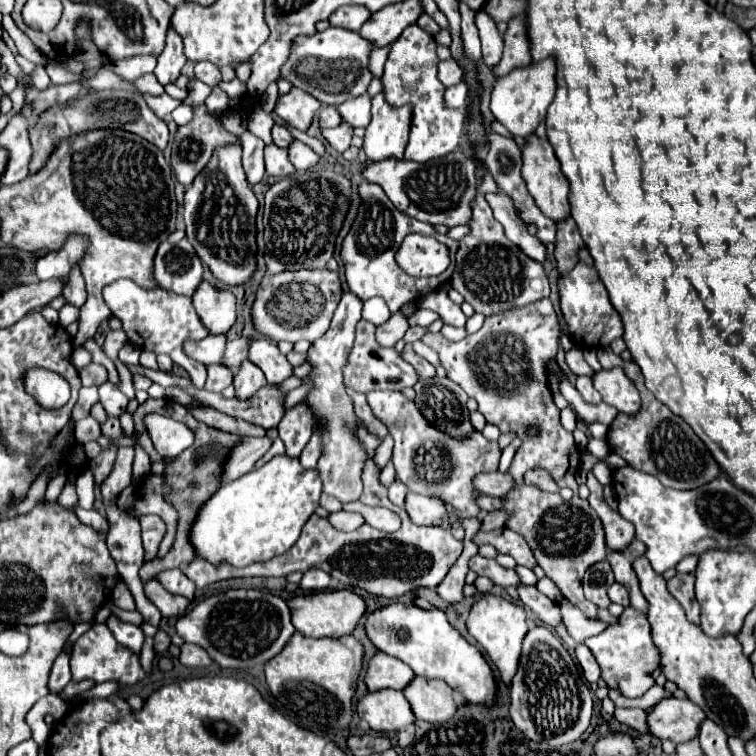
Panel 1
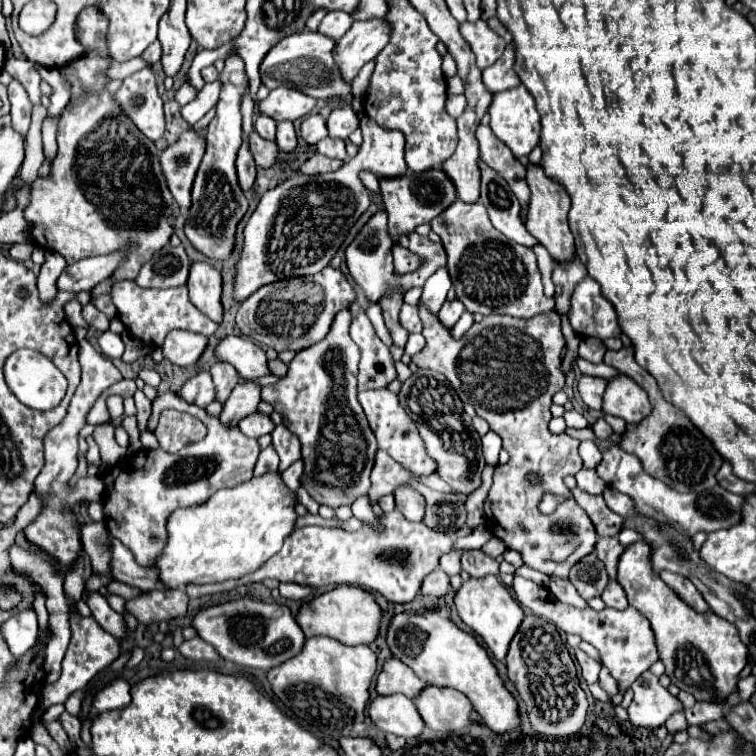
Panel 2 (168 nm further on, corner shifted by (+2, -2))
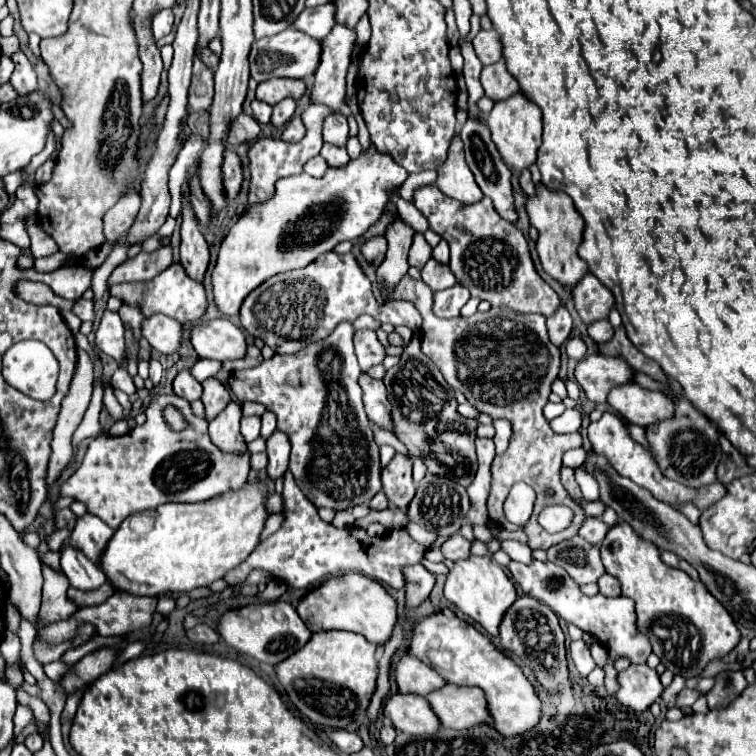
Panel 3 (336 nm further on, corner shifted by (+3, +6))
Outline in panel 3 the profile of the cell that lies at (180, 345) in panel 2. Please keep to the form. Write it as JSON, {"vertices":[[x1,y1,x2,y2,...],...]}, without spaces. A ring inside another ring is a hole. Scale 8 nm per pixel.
{"vertices":[[154,314,154,318,144,318,142,336,162,354,174,354,182,346,182,324,178,320]]}

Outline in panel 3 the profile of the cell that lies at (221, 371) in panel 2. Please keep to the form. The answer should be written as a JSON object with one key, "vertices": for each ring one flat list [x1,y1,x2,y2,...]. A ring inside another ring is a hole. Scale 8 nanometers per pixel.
{"vertices":[[206,378,202,382,204,386,204,394,202,394,202,402,206,406,206,420,212,420,214,416,218,416,226,404,230,402,230,392,226,388,224,382,216,380,216,378]]}

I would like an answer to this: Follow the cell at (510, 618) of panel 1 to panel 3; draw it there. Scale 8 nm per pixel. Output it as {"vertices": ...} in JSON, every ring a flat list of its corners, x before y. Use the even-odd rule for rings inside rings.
{"vertices":[[470,556,470,558,460,560,460,562,454,564,454,568,450,570,450,574,446,578,444,596,454,606,458,606,466,616,470,616,472,620,482,624,482,628,490,636,498,636,500,622,502,622,506,610,510,608,510,602,516,602,516,598,518,598,516,586,504,574,502,566,496,564,494,560,482,558,482,556]]}

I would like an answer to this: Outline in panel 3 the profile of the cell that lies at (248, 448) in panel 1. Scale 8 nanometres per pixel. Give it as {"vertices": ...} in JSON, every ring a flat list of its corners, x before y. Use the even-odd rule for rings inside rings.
{"vertices":[[160,394,146,408,146,416,148,416,148,420,144,426,134,428,120,438,112,438,108,434,100,434,100,436,92,438,82,466,62,484,60,494,72,496,74,500,84,502,88,506,90,514,102,518,110,528,116,530,124,518,128,518,130,514,136,512,136,508,158,508,160,504,166,504,166,502,204,502,222,492,242,488,242,484,246,482,248,472,250,472,250,452,246,450,242,454,226,454,226,452,218,450,218,446,214,446,214,442,210,442,206,418,198,418,192,412,188,400,178,398,176,394],[168,404,174,404,176,408,182,410,184,418,190,422,190,428,186,428,182,432,172,432,170,428,164,428,162,408]]}

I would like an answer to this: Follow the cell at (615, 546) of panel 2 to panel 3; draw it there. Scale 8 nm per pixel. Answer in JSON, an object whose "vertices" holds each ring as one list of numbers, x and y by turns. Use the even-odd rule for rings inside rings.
{"vertices":[[586,518,584,526,580,528,580,536,590,544,602,544,602,538,606,538,606,530,610,530,610,526,604,524,602,520]]}

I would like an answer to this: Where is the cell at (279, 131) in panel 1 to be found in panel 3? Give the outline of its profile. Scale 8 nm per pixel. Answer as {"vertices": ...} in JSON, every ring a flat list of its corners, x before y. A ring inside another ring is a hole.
{"vertices":[[254,100,254,102,252,102,252,112,254,112,254,118,256,118,260,124,268,124,268,122,270,122,270,114,272,114,272,106,268,106,266,102]]}

